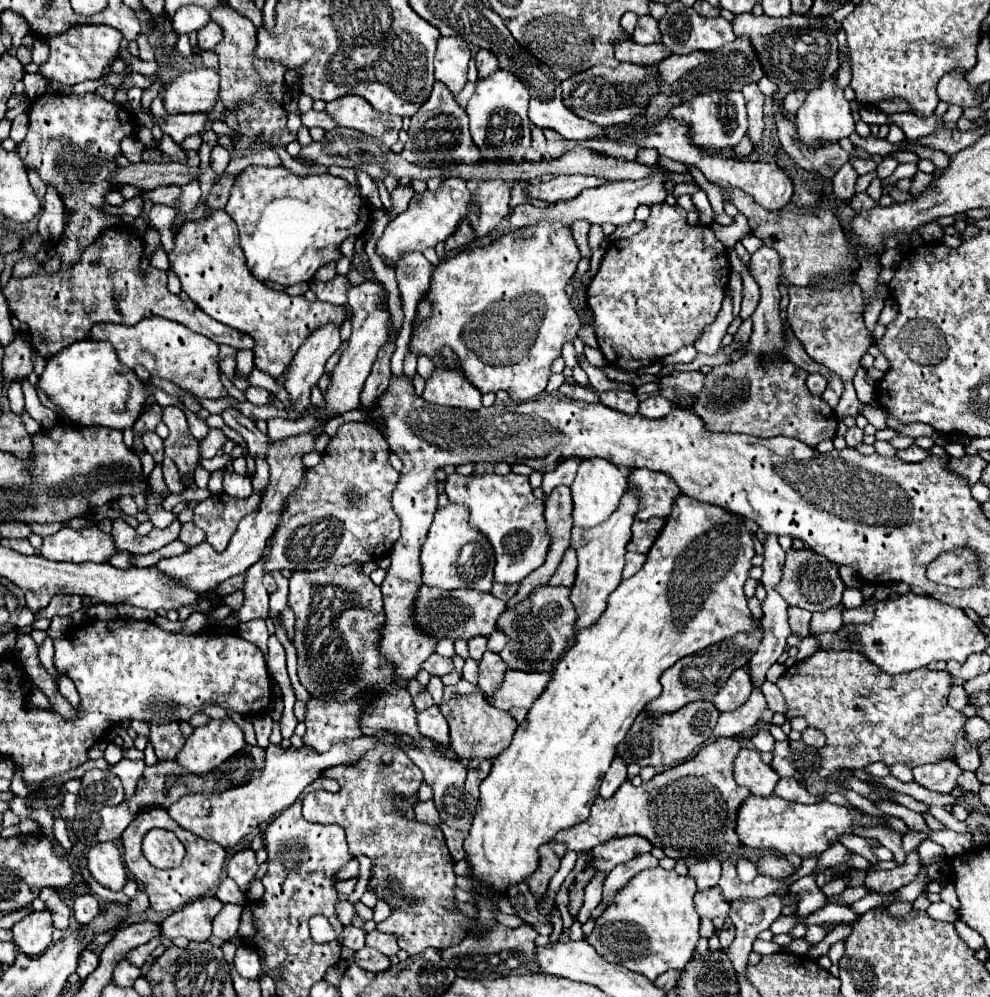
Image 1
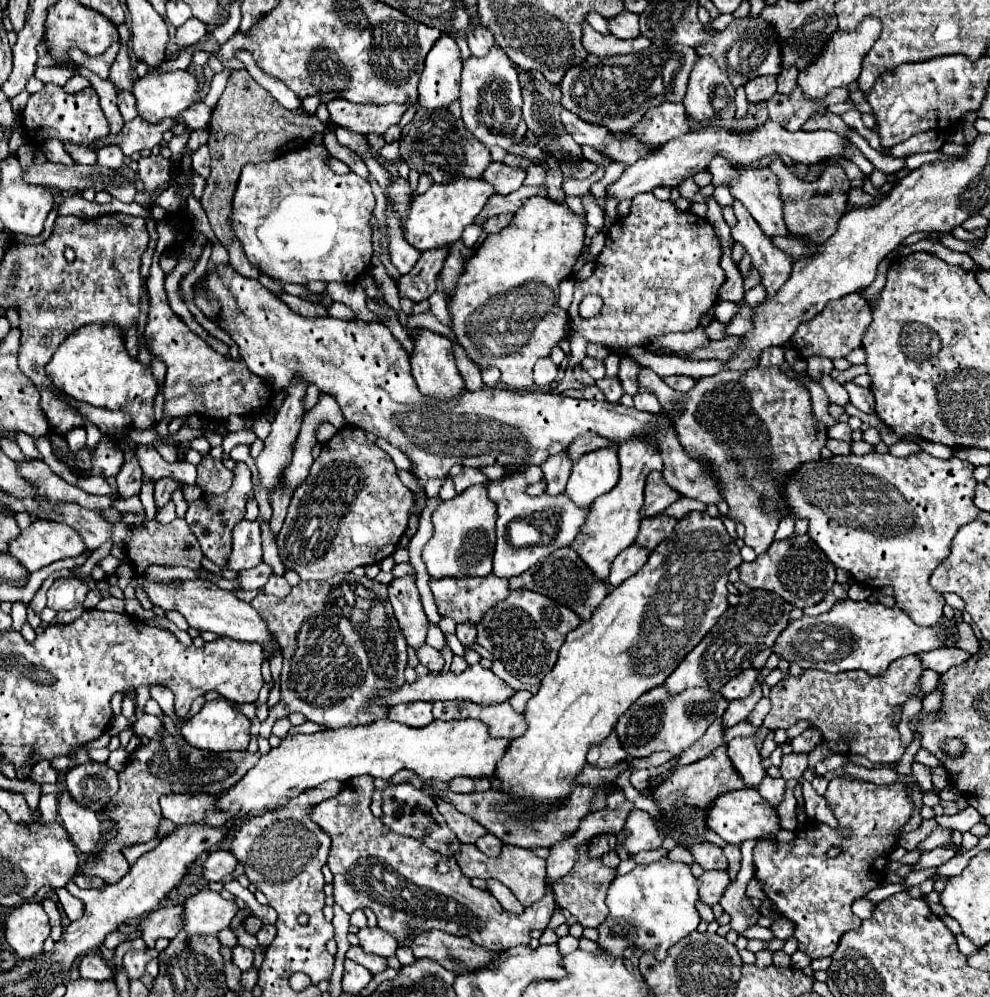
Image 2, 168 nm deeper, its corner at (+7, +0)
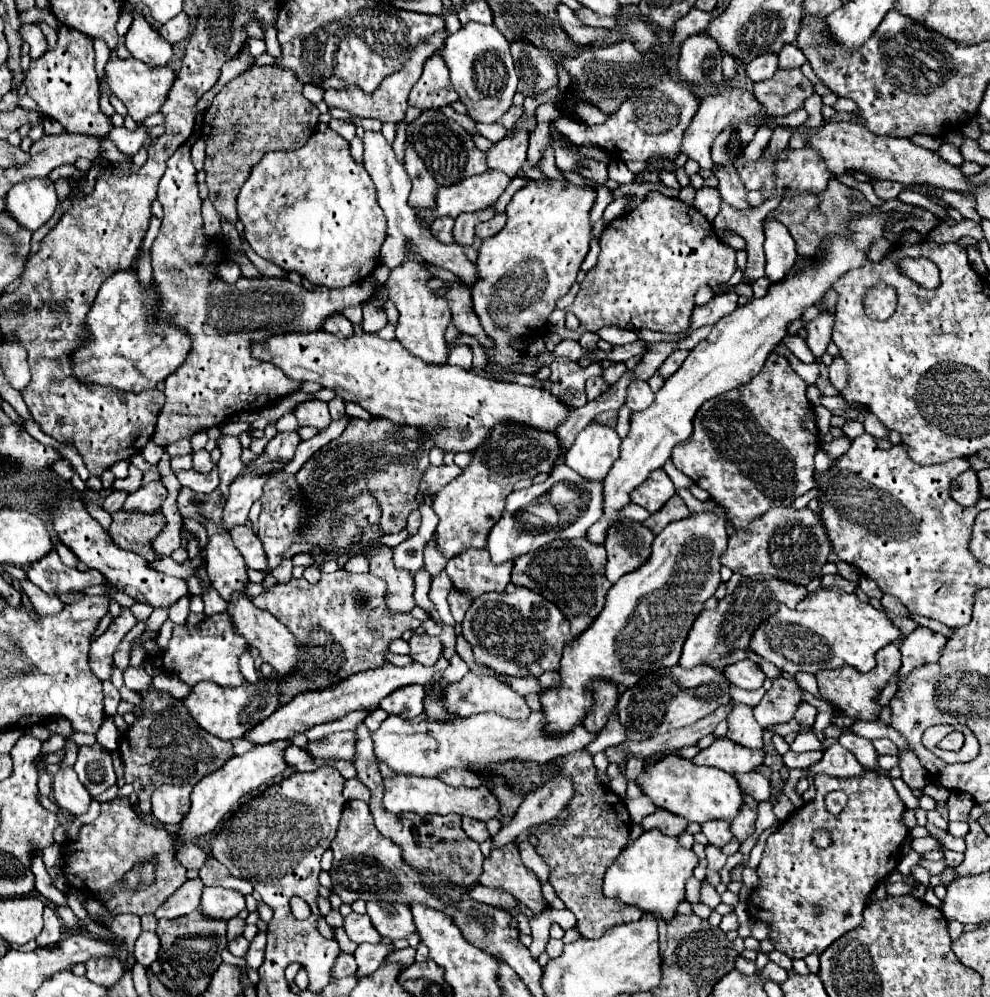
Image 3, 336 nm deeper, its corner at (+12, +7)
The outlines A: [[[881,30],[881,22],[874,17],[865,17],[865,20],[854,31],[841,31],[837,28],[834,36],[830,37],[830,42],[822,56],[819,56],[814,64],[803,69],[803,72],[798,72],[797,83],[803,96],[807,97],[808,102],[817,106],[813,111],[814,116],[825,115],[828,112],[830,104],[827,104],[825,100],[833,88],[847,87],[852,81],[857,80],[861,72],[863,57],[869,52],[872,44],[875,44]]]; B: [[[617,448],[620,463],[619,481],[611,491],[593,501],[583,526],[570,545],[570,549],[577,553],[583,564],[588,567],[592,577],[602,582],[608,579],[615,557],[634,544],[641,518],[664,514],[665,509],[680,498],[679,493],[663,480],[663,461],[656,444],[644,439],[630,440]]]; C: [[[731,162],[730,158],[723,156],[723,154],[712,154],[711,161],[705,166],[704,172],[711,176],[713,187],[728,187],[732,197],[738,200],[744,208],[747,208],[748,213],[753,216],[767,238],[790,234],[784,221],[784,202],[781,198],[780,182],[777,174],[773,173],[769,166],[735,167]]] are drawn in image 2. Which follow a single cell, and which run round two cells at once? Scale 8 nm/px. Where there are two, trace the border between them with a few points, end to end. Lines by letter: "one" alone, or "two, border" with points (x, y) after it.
A: one
B: two, border (660, 472), (653, 469), (645, 477), (643, 504), (639, 510), (642, 516)
C: one

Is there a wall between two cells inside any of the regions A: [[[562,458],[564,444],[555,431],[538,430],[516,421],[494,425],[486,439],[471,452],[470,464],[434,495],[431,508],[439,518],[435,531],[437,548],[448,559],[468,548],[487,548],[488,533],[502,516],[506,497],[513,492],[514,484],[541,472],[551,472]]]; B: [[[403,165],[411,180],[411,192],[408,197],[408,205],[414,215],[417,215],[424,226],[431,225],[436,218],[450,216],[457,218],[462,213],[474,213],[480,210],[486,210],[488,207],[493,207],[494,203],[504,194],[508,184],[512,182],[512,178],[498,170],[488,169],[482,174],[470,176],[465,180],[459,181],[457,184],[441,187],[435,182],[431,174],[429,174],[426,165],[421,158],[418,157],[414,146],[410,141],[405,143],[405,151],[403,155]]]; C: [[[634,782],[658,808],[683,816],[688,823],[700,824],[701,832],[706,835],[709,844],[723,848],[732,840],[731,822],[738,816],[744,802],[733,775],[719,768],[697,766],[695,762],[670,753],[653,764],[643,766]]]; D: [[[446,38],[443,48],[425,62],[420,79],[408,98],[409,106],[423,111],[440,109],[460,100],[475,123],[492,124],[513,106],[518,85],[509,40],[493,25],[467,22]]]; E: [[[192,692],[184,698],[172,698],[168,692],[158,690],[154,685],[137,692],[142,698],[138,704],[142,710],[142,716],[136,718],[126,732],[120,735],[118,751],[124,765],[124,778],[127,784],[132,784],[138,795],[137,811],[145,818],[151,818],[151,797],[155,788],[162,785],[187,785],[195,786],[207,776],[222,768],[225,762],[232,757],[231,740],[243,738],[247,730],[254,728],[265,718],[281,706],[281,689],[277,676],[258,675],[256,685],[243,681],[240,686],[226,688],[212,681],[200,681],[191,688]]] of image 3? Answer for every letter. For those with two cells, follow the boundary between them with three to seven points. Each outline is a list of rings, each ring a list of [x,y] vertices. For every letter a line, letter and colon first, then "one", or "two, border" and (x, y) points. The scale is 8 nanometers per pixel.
A: one
B: two, border (440, 186), (436, 191), (434, 207), (431, 209), (421, 208), (418, 211), (418, 215)
C: two, border (730, 822), (727, 819), (711, 819), (700, 824)
D: two, border (440, 52), (441, 59), (448, 70), (450, 84), (459, 99)
E: two, border (184, 701), (183, 704), (196, 722), (213, 735), (229, 741)

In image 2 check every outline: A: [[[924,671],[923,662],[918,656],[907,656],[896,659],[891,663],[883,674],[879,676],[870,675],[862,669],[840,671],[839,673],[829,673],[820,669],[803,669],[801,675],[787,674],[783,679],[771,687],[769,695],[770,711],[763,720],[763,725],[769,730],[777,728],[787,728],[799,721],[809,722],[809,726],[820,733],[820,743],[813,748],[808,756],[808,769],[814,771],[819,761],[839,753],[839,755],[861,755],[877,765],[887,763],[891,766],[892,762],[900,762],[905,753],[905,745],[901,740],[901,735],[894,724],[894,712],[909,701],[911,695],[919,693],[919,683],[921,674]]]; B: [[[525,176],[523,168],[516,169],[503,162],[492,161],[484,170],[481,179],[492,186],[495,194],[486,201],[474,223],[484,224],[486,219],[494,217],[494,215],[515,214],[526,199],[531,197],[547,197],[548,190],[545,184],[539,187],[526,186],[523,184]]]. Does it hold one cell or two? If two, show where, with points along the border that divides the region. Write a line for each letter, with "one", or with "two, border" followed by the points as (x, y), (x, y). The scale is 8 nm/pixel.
A: one
B: two, border (523, 185), (506, 194), (495, 194)

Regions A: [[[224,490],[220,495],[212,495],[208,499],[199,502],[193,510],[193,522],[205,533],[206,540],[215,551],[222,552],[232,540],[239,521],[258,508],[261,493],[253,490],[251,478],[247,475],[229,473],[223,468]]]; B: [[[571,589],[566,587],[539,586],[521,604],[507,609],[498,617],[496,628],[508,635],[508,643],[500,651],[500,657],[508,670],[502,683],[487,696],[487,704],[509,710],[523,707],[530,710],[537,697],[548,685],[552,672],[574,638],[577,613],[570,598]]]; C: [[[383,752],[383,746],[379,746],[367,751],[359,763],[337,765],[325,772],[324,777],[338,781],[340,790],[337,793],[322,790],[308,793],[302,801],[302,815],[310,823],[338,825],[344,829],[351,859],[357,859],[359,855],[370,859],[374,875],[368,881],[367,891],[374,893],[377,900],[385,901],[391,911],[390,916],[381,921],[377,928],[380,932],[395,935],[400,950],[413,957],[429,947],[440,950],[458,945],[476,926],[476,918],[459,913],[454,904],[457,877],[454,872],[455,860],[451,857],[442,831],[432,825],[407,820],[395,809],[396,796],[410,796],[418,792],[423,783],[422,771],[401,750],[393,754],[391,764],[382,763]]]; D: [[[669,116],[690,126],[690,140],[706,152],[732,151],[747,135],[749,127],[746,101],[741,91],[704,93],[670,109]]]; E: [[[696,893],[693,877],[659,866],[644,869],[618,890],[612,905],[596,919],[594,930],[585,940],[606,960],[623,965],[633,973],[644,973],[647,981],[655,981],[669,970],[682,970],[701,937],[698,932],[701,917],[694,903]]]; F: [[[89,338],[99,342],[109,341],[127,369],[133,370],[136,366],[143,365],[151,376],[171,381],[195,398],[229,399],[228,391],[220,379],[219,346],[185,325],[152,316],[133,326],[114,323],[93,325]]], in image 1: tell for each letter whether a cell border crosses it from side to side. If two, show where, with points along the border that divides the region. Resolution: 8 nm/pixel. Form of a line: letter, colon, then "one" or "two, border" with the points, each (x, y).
A: two, border (253, 490), (245, 497), (231, 496), (226, 492), (222, 492)
B: two, border (508, 670), (511, 668), (526, 672), (549, 672), (551, 674)
C: one
D: one
E: one
F: one

